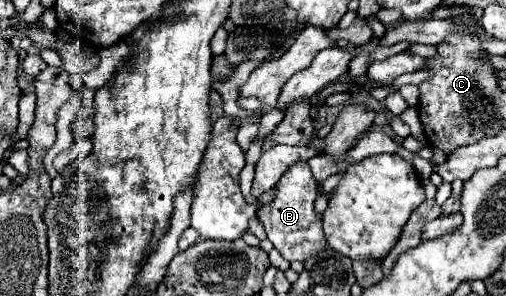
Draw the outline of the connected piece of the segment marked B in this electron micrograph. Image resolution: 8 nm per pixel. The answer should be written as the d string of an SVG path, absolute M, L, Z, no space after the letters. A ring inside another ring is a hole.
M307 163L291 165L275 185L275 199L257 209L257 217L267 231L267 239L287 261L307 261L309 257L321 253L325 249L326 237L323 231L323 221L313 211L313 203L317 197L319 185L313 179ZM299 243L305 247L301 249Z

